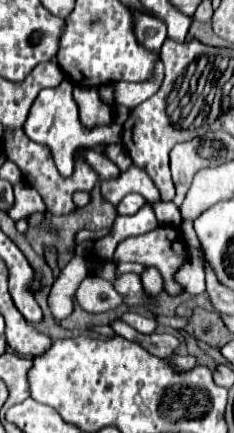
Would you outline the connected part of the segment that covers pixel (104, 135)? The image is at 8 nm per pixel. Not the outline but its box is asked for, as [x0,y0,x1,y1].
[24,81,122,177]

